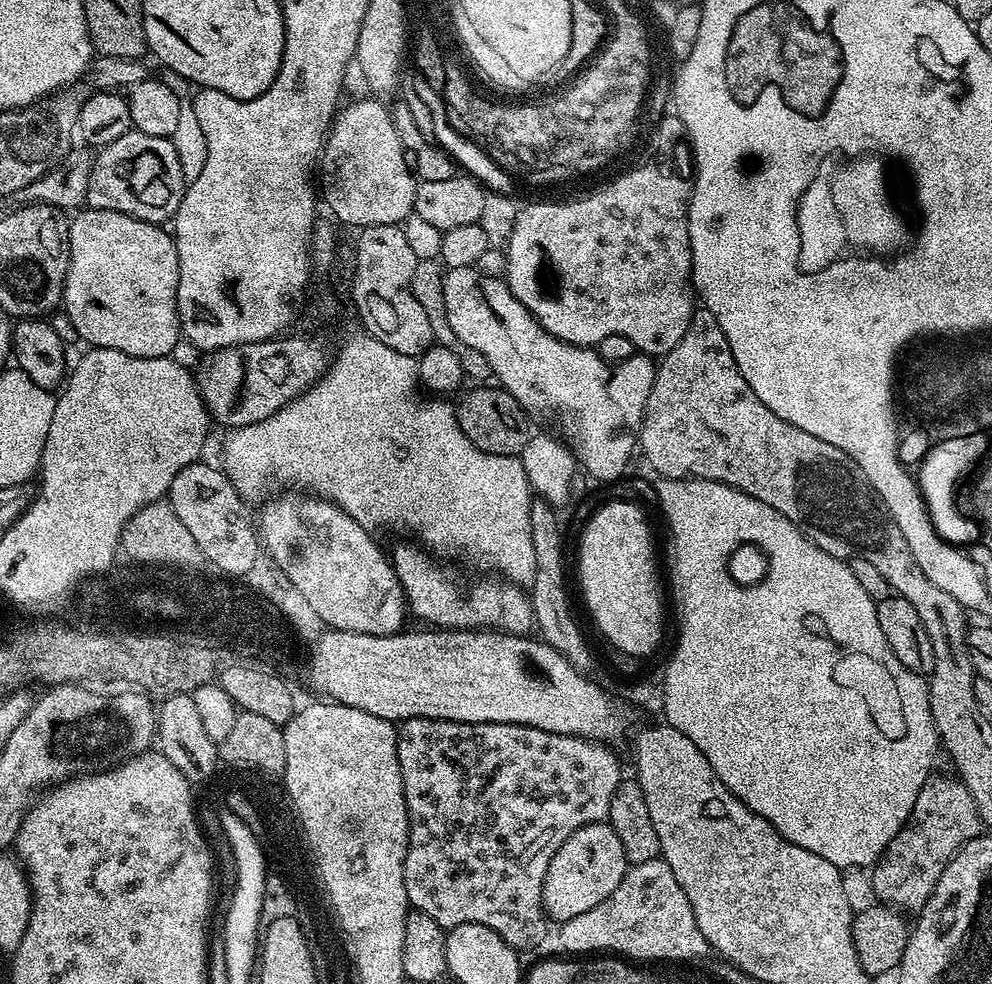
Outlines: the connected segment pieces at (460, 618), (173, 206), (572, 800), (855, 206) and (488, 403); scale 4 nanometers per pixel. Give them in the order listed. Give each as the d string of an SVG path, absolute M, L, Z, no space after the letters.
M400 544L390 552L392 568L396 571L404 591L407 611L411 615L413 612L418 619L428 623L425 625L440 630L499 630L509 634L528 634L533 631L532 602L529 593L521 585L496 578L482 580L468 589L462 581L456 580L454 573L444 573L440 569L439 559L412 544Z
M135 130L95 153L88 183L89 208L114 210L151 224L163 225L175 217L184 197L186 181L171 139Z
M414 718L399 725L396 733L396 757L400 773L404 779L404 797L408 807L408 849L404 859L404 881L408 903L417 912L430 914L434 922L447 930L459 924L481 924L494 930L509 946L517 950L532 948L544 940L548 932L549 917L544 911L542 886L550 858L578 830L587 824L603 821L610 810L610 798L618 790L622 779L620 760L604 742L587 740L584 736L559 736L557 732L547 732L538 728L528 728L525 724L459 724L453 720L431 720Z
M864 154L847 162L849 164L844 164L837 170L836 177L831 177L830 183L834 190L834 203L838 206L838 214L842 214L842 222L846 226L848 244L852 246L857 244L858 247L865 248L868 251L865 253L868 254L884 254L880 252L888 252L891 248L898 247L908 232L903 218L896 213L896 208L888 197L888 180L884 177L885 161L875 155Z
M472 386L472 389L469 387L459 397L461 398L460 404L455 405L458 426L462 434L466 434L466 438L470 438L474 446L478 446L478 450L486 454L519 457L530 437L529 413L524 411L524 408L505 388L488 387L492 386Z

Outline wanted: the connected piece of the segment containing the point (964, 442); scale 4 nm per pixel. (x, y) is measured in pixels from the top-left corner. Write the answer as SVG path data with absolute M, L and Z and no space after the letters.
M958 435L953 440L933 443L929 452L916 472L916 481L920 485L920 492L924 495L924 503L931 516L932 529L940 538L952 546L968 546L974 536L970 522L961 515L956 501L959 484L968 467L968 437Z

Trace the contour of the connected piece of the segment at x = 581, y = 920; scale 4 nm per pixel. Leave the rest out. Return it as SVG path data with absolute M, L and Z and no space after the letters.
M663 858L631 865L610 898L598 902L594 910L578 914L578 918L563 921L559 928L560 944L568 952L621 952L636 960L667 962L690 962L686 960L696 960L710 952L698 922L694 922L690 902Z

